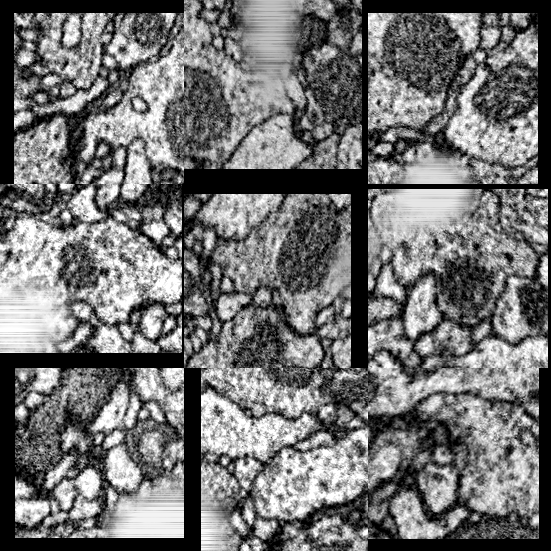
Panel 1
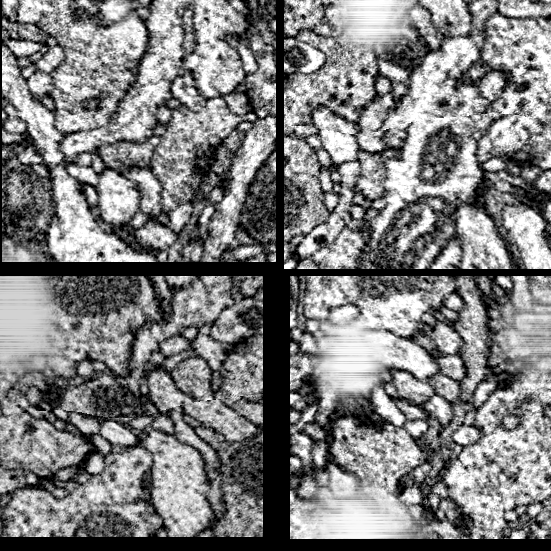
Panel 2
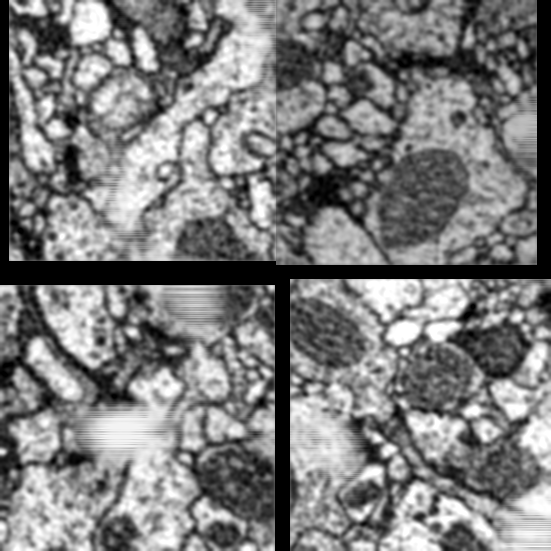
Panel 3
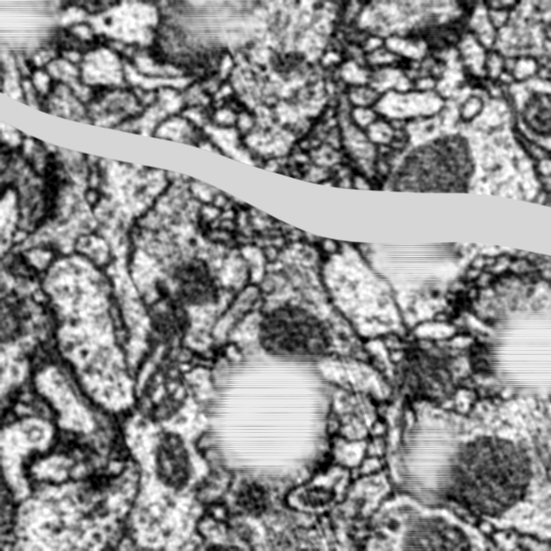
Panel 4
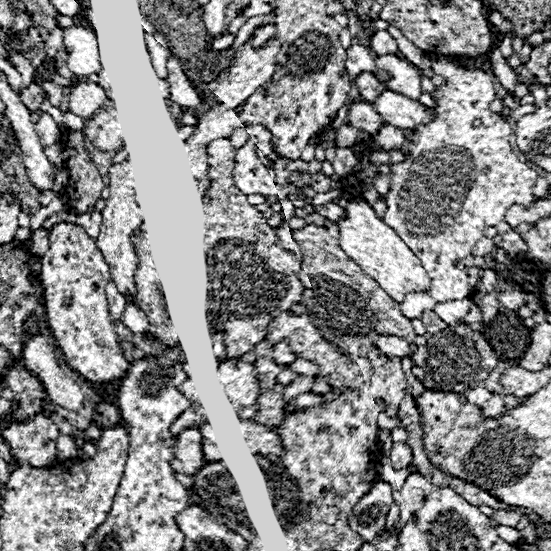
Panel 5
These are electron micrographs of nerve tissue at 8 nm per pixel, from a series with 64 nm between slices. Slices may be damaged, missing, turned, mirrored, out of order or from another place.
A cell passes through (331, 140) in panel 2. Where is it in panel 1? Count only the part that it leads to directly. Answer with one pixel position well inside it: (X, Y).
(386, 283)

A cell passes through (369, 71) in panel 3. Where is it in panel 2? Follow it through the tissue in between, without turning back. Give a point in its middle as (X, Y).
(413, 390)

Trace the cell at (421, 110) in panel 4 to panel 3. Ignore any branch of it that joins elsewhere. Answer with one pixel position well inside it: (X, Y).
(362, 117)

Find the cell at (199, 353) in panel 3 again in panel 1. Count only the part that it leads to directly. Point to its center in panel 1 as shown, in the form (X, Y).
(346, 353)

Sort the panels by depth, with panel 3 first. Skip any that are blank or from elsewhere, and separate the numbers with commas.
3, 5, 1, 4, 2

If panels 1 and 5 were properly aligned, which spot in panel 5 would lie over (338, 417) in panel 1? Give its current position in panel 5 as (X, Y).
(137, 332)

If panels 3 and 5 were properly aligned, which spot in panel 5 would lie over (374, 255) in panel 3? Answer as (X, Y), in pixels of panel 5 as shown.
(400, 246)

